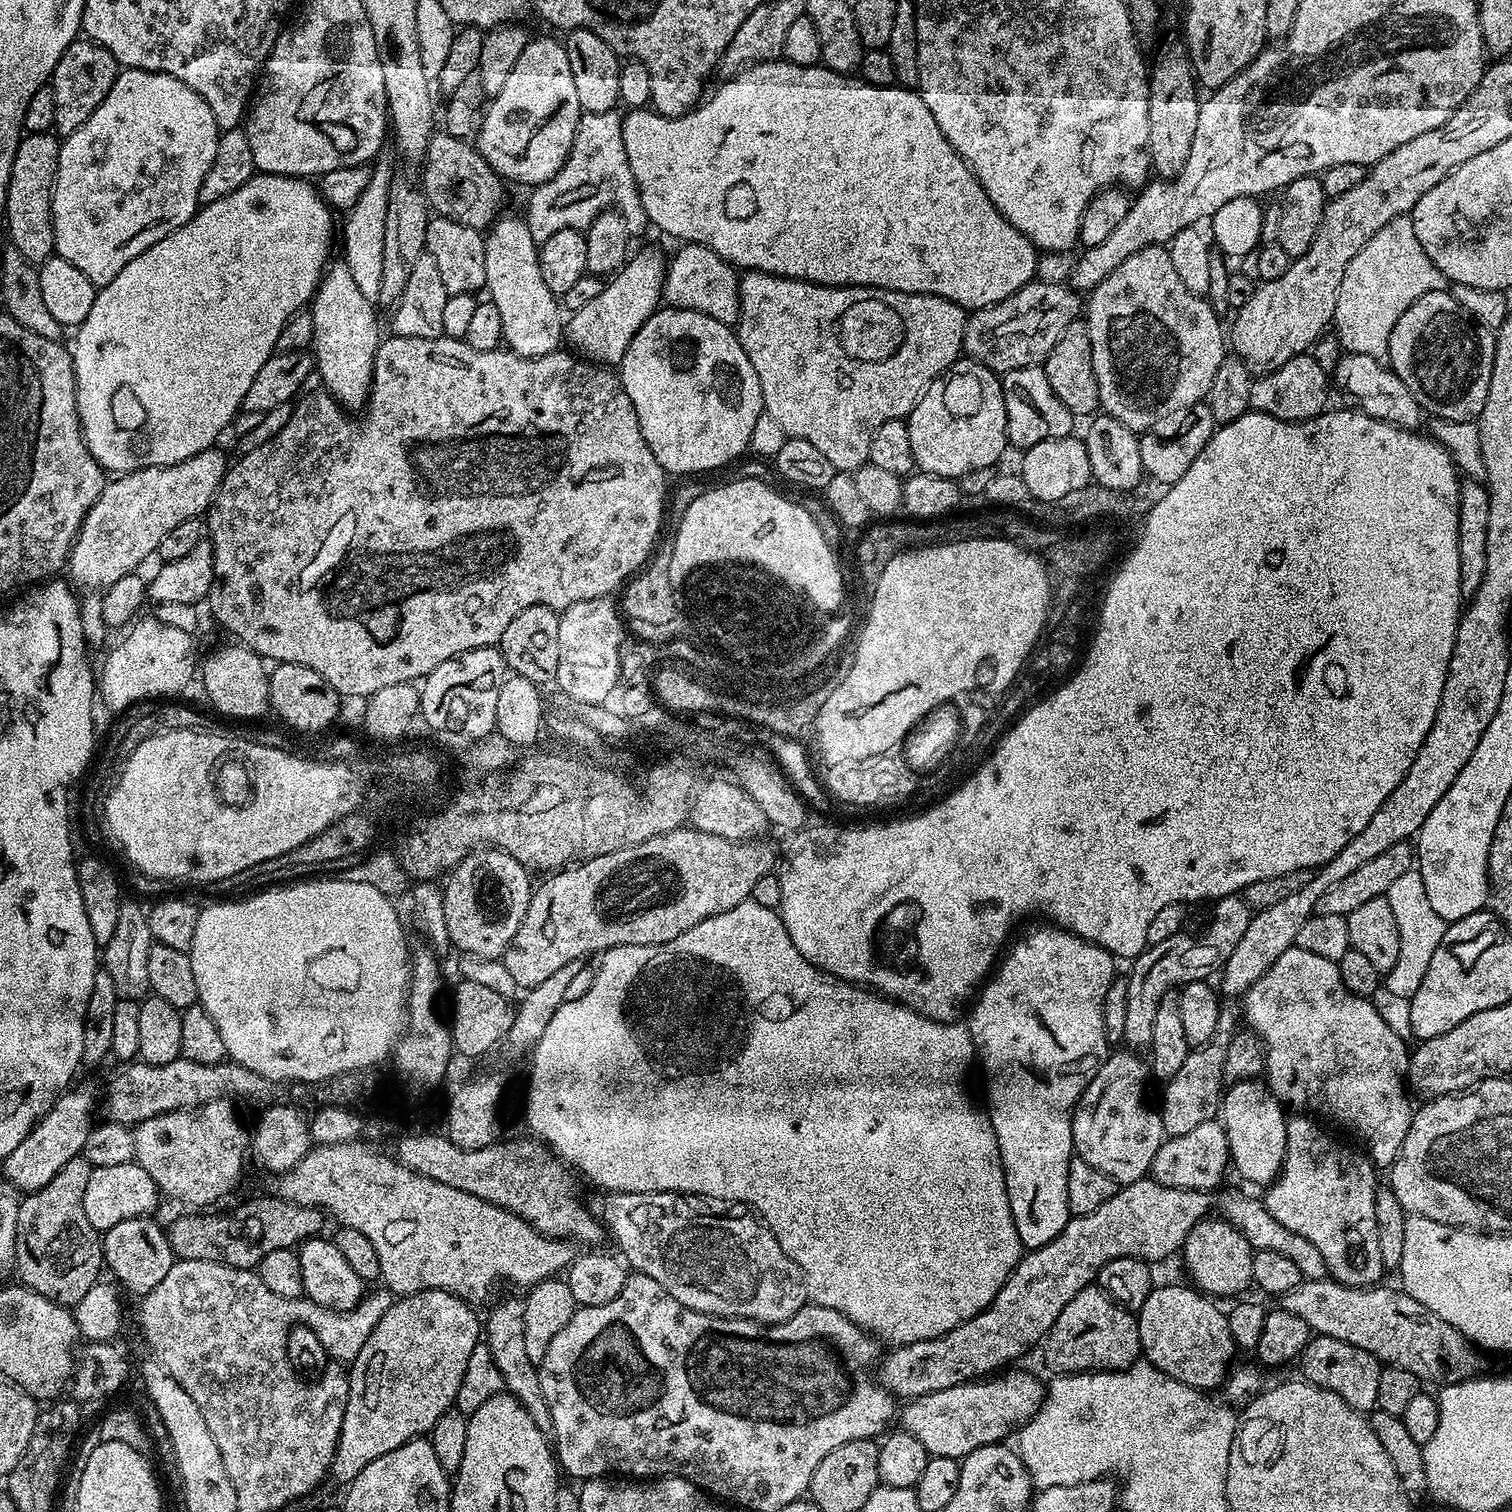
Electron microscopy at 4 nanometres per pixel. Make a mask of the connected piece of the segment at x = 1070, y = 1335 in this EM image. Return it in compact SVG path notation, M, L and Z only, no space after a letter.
M1099 1286L1082 1289L1070 1302L1066 1310L1058 1314L1058 1322L1042 1341L1044 1360L1056 1374L1069 1372L1119 1372L1141 1359L1140 1335L1136 1316L1116 1304Z

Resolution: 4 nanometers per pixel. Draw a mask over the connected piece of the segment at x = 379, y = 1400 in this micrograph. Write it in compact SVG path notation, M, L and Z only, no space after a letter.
M426 1290L425 1292L415 1292L412 1296L393 1299L386 1314L382 1314L382 1318L374 1326L373 1332L366 1338L365 1344L357 1356L351 1360L350 1367L347 1369L348 1397L346 1398L346 1410L342 1418L342 1430L338 1438L338 1446L332 1459L331 1479L336 1479L341 1486L347 1486L367 1464L374 1462L374 1458L382 1458L382 1454L386 1454L390 1450L398 1450L398 1446L431 1433L438 1418L442 1418L442 1414L446 1414L455 1405L458 1386L462 1386L462 1374L466 1374L466 1362L470 1362L470 1354L474 1354L477 1344L481 1343L482 1324L479 1319L476 1321L476 1312L477 1309L473 1305L467 1304L462 1298L458 1298L446 1290Z

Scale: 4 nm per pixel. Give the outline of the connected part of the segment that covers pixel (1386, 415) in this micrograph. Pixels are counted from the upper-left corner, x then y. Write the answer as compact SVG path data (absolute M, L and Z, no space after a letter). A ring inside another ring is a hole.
M1344 352L1341 357L1336 364L1336 376L1334 372L1334 388L1340 391L1349 409L1362 411L1370 418L1399 428L1416 430L1421 427L1422 409L1418 398L1410 394L1406 382L1402 382L1402 378L1398 378L1398 374L1383 359L1353 352Z

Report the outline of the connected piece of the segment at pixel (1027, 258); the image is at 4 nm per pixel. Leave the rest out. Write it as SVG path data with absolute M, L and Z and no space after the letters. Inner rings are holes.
M781 58L740 69L706 100L682 116L660 116L647 107L634 108L621 122L622 141L640 191L641 204L647 219L653 225L656 223L666 235L677 236L680 242L705 244L740 270L769 272L831 288L881 288L915 296L937 296L965 310L994 306L1014 295L1037 275L1038 250L1017 228L1010 226L994 202L990 202L978 178L974 178L954 146L946 142L946 134L938 130L938 122L934 122L934 114L930 114L926 102L922 102L919 91L903 86L874 86L852 74L832 72L823 66L803 68Z

